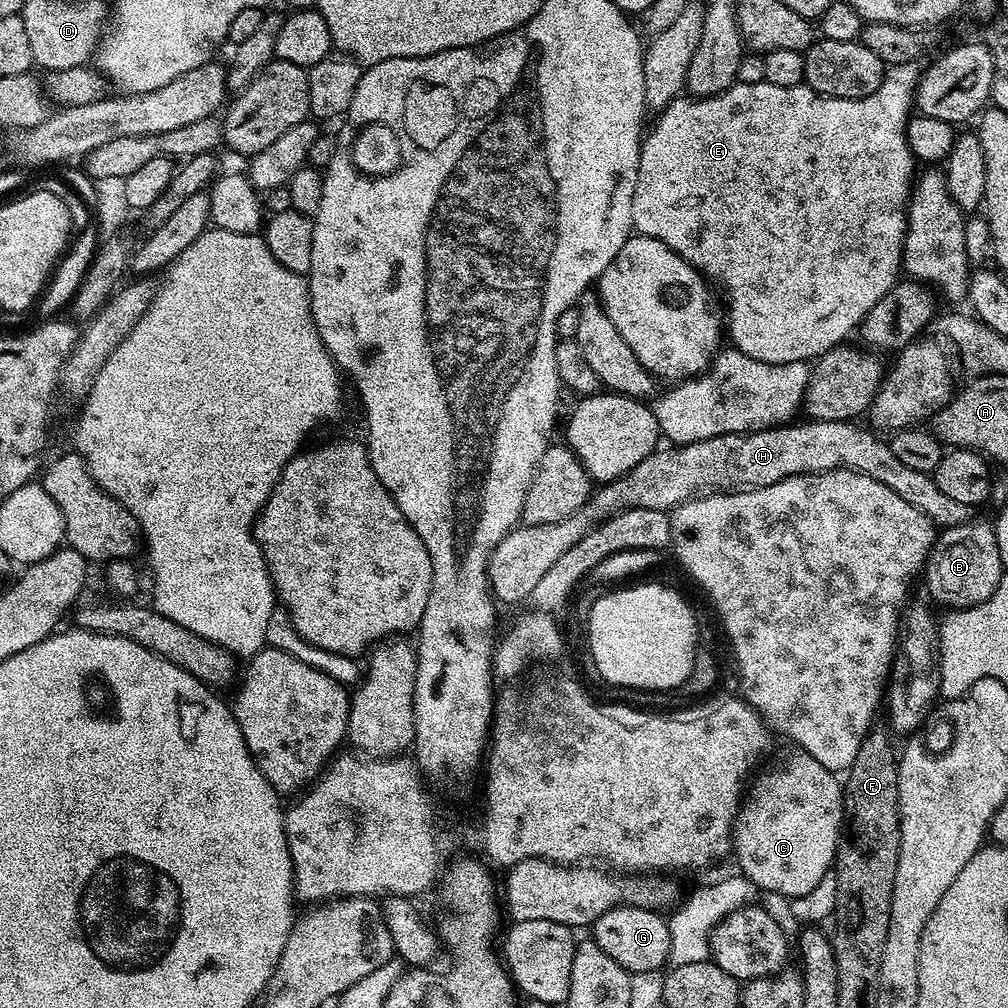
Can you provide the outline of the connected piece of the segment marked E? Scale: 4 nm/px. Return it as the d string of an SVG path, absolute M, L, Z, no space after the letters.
M916 62L907 64L893 64L884 73L882 86L874 90L874 94L866 94L866 98L857 100L847 100L846 98L834 98L833 96L822 96L807 84L798 86L774 86L773 84L742 84L735 83L732 87L720 92L717 96L702 96L693 98L688 94L681 94L672 100L668 106L659 109L656 125L647 129L640 146L640 161L638 162L638 182L634 186L634 202L632 203L632 226L641 236L649 236L674 250L686 262L694 265L704 277L706 277L717 289L724 291L723 307L726 309L726 336L731 347L737 348L742 354L750 358L758 358L758 362L770 362L771 364L785 364L786 362L812 362L824 356L832 348L839 348L845 343L848 335L855 333L859 329L861 322L874 310L874 305L882 299L882 294L886 294L896 285L898 277L902 272L904 263L904 235L908 229L908 201L912 199L912 189L914 187L914 177L918 172L918 161L912 155L908 145L908 118L913 115L914 101L916 99L916 84L920 81L921 65Z

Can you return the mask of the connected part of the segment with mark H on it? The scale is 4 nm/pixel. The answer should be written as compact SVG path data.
M805 419L805 424L789 422L775 428L762 428L759 432L735 432L734 434L722 434L718 438L706 438L702 442L690 442L683 446L664 446L652 452L638 466L634 466L617 480L601 483L588 497L588 501L574 514L570 514L561 521L549 524L526 524L521 523L498 542L493 550L492 557L488 559L488 586L497 601L501 605L516 604L519 600L527 601L531 597L534 586L538 586L542 574L585 536L591 528L596 527L602 520L620 512L623 508L663 508L670 510L677 504L692 499L697 494L708 494L714 492L731 492L746 488L761 488L762 486L774 486L774 482L782 482L791 476L809 476L811 472L835 472L838 468L850 468L854 472L861 472L874 482L882 482L882 486L890 486L898 498L910 502L914 510L922 510L930 518L937 529L943 530L969 523L969 505L957 502L956 499L942 494L938 490L935 475L913 470L912 467L904 465L894 454L891 443L883 440L883 435L877 434L871 427L859 428L859 423L851 420L814 420Z

